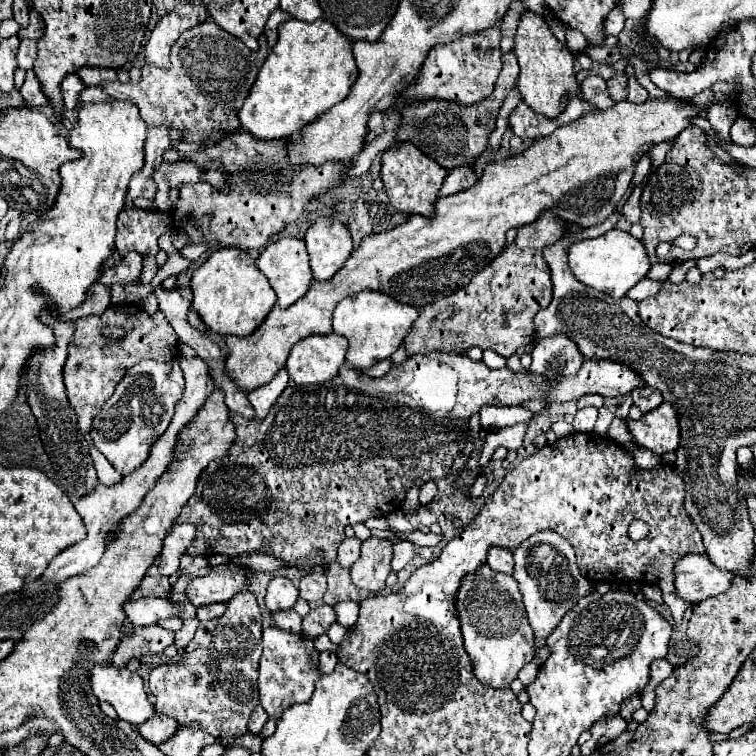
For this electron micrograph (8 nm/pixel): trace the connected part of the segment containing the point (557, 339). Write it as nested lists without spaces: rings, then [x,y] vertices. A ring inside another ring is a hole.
[[[562,334],[546,336],[538,340],[532,352],[532,366],[530,372],[542,374],[548,378],[556,376],[574,376],[584,362],[578,346]]]

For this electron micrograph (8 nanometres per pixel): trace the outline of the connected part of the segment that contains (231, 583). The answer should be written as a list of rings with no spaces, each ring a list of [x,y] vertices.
[[[214,570],[208,576],[190,580],[190,584],[186,586],[186,600],[200,608],[214,602],[228,602],[234,594],[246,588],[248,588],[246,572]]]

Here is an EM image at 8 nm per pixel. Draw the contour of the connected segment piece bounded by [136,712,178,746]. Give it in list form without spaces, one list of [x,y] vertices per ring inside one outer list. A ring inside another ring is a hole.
[[[154,712],[154,716],[142,722],[142,726],[136,726],[136,730],[142,734],[142,738],[148,738],[150,744],[158,746],[158,742],[168,740],[178,730],[178,724],[174,718]]]

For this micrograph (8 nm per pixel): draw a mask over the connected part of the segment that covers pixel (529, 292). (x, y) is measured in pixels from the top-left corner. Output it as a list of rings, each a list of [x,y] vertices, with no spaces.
[[[544,212],[536,222],[522,226],[516,240],[504,246],[502,254],[490,260],[488,266],[476,274],[470,284],[420,310],[418,320],[404,340],[406,356],[410,358],[414,354],[428,354],[436,350],[462,354],[468,348],[478,346],[508,358],[520,346],[532,344],[532,320],[536,312],[546,308],[552,300],[552,280],[550,270],[542,258],[542,250],[544,246],[560,240],[564,234],[564,222],[550,212]]]

